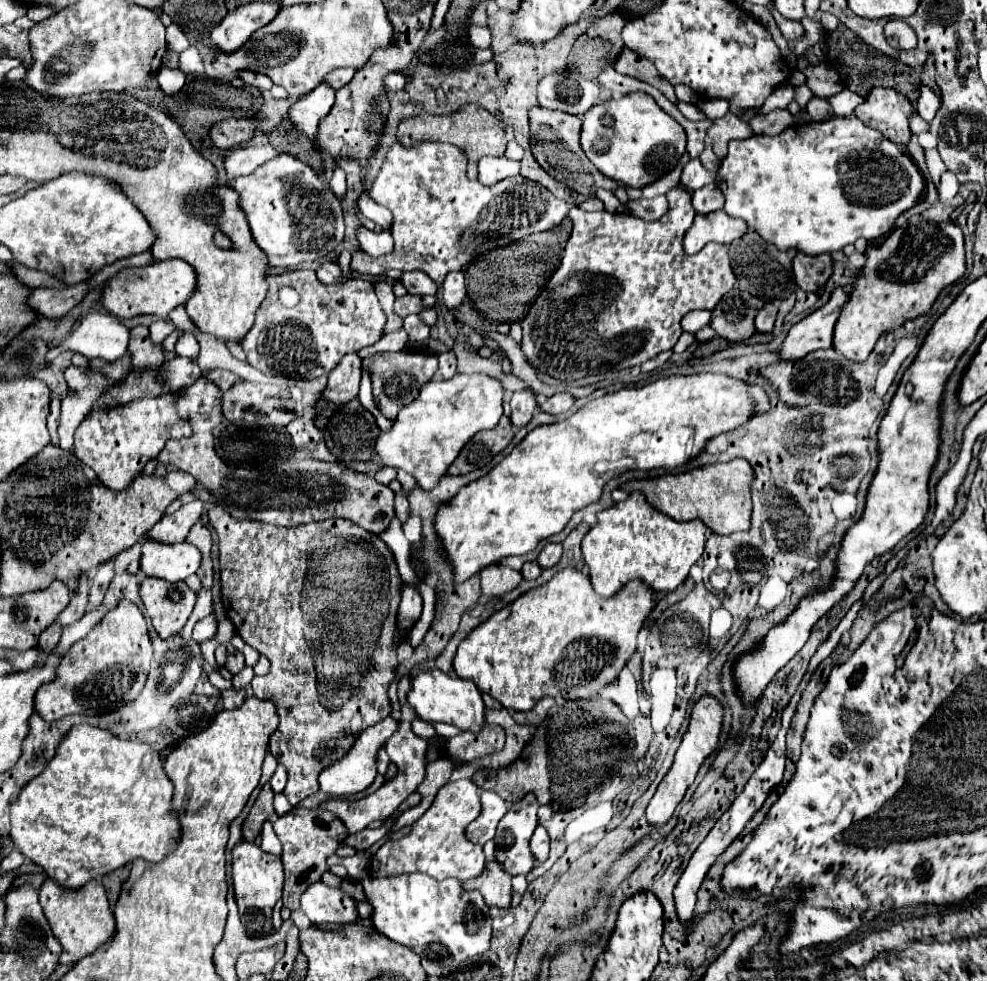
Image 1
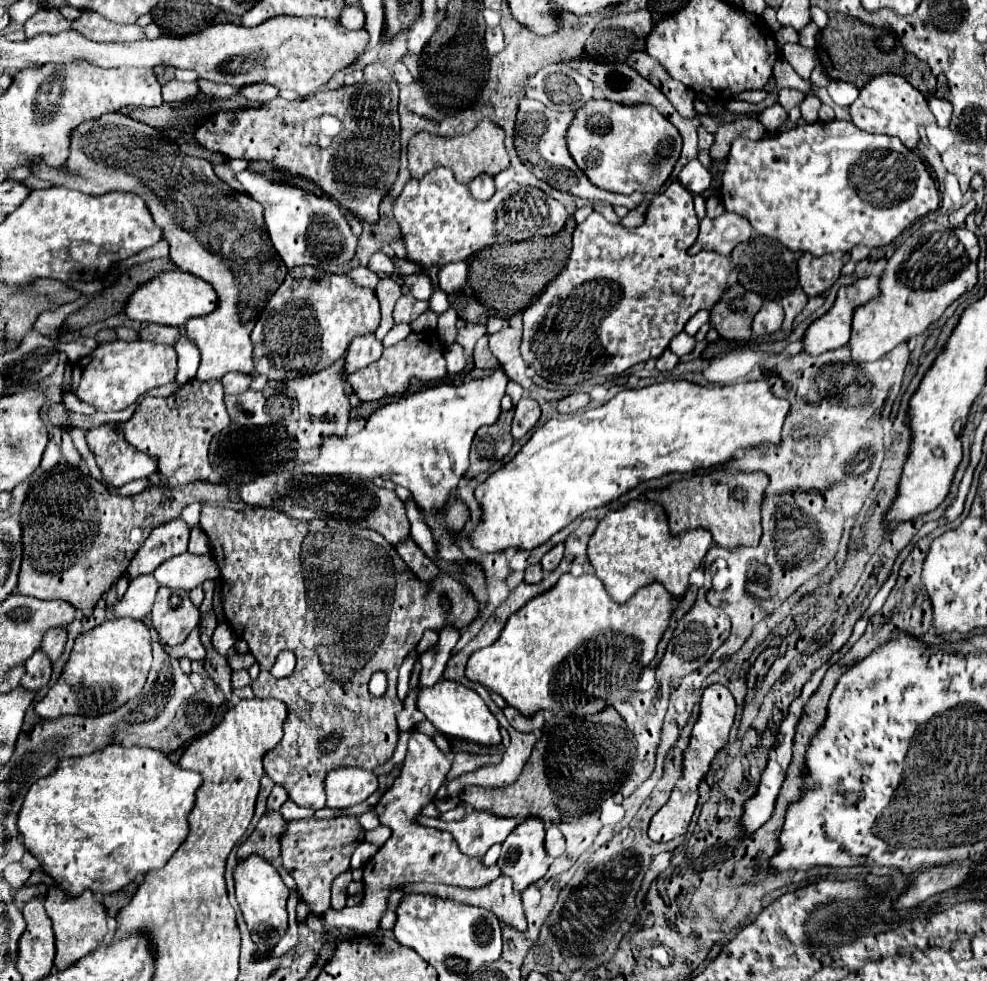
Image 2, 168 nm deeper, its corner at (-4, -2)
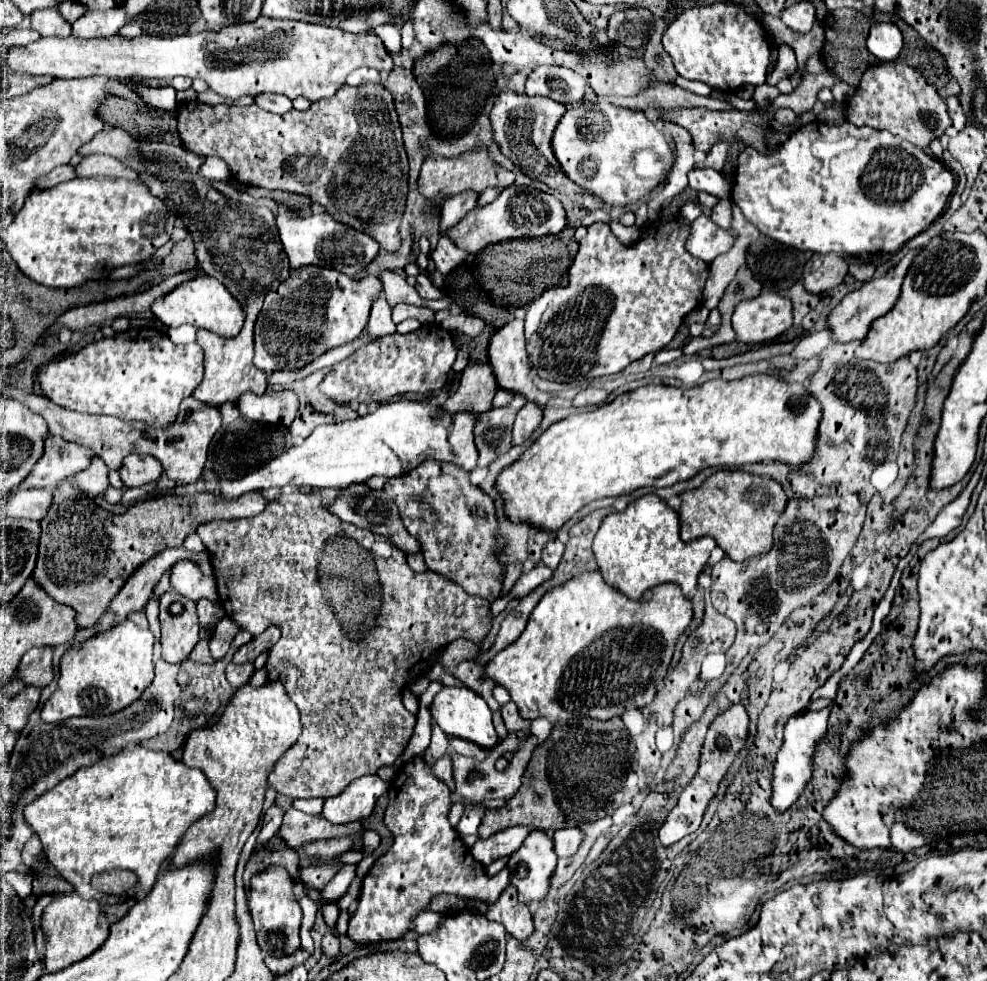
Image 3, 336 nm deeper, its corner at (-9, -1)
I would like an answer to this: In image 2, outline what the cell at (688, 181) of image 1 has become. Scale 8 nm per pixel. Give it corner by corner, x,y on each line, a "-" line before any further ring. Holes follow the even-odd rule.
694,159
694,161
690,161
690,163
680,171
678,179
680,179
680,183
682,183
690,193
700,195
700,193
704,193
704,191
710,187
712,175
710,175
710,171
708,171
698,159

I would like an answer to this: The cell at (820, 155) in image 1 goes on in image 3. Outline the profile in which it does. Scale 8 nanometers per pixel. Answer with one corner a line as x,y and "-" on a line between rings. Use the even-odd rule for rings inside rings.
811,122
799,128
779,152
771,152
769,156
745,148
737,162
733,200
759,232
781,244
817,254
837,252
841,256
859,256
863,252
897,252
903,248
907,240
927,230
941,216
953,188
955,174
943,162
887,130
859,128
849,122
841,126

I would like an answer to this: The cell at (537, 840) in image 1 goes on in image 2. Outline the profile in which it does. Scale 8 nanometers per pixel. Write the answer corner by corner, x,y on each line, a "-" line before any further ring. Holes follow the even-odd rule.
550,825
546,829
546,839
544,839
544,847
546,847
546,853
550,857
558,857
564,853
564,837
562,833
558,831
556,825

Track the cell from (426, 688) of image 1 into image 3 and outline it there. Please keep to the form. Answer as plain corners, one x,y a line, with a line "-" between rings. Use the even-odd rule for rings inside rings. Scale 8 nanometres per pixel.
457,686
441,688
433,698
431,714
433,714
433,720
437,722
437,726
449,736
469,740
469,742
473,742
485,750
491,750
499,742
495,728
493,728
491,710
489,710
487,702
477,692
473,692
469,688
457,688

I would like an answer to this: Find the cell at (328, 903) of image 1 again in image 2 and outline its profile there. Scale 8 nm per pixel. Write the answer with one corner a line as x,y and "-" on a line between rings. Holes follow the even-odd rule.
414,731
408,741
408,753
402,763
402,771
398,779
394,781
392,789
388,789
378,805
374,807
374,813
380,819
380,825
388,825
392,829
392,837
378,849
378,853
370,859
370,863
364,865
364,901
362,905
344,907
342,911
328,909
324,913
324,923
330,927
346,927
360,933
370,933
378,929
378,919
386,911
386,899
390,895
390,889
402,883
446,883
446,885
458,885
458,887
484,887
492,883
500,869
498,865
486,867
482,859
468,857
456,847
456,839
448,831
438,831
432,827
422,827
414,821
416,813
434,799
434,793
440,789
440,785
446,781
446,773
450,771
450,759
444,751
436,747
432,737

